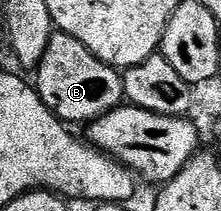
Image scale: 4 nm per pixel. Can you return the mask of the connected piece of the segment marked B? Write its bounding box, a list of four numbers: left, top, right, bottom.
[35,31,125,123]

